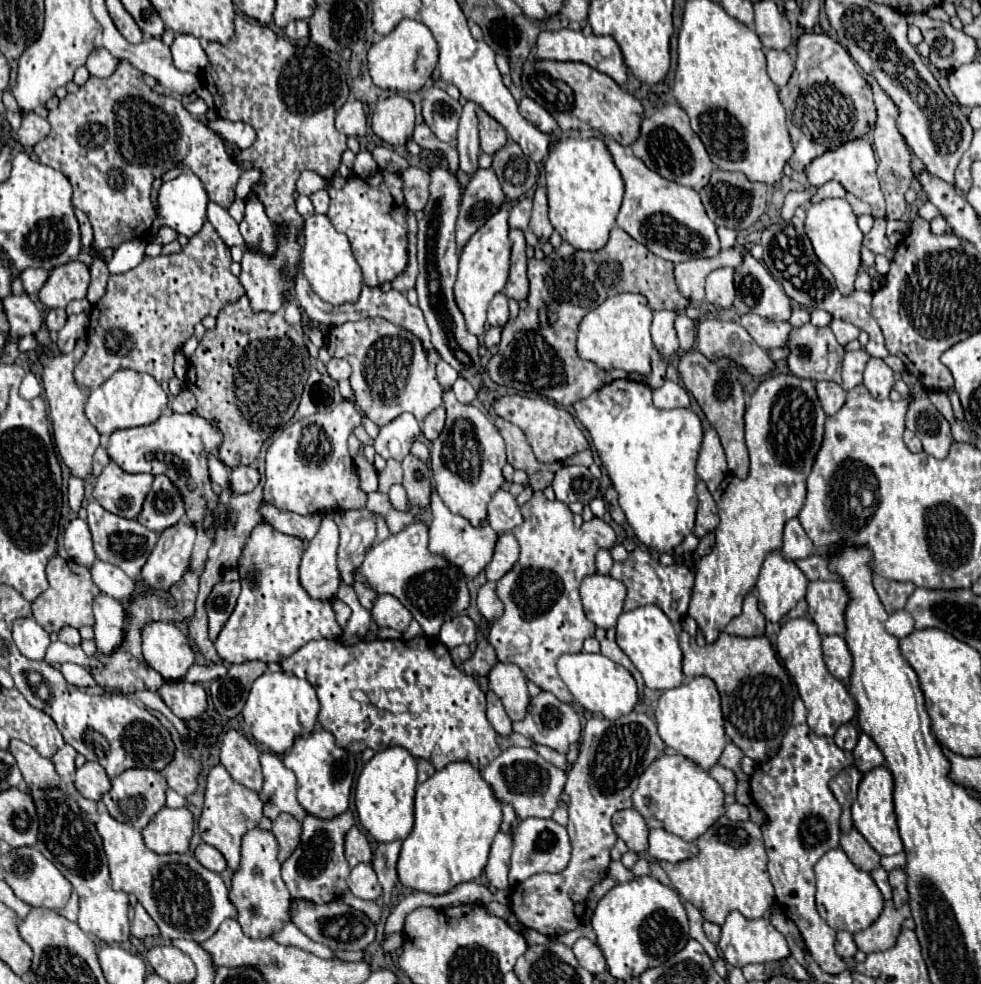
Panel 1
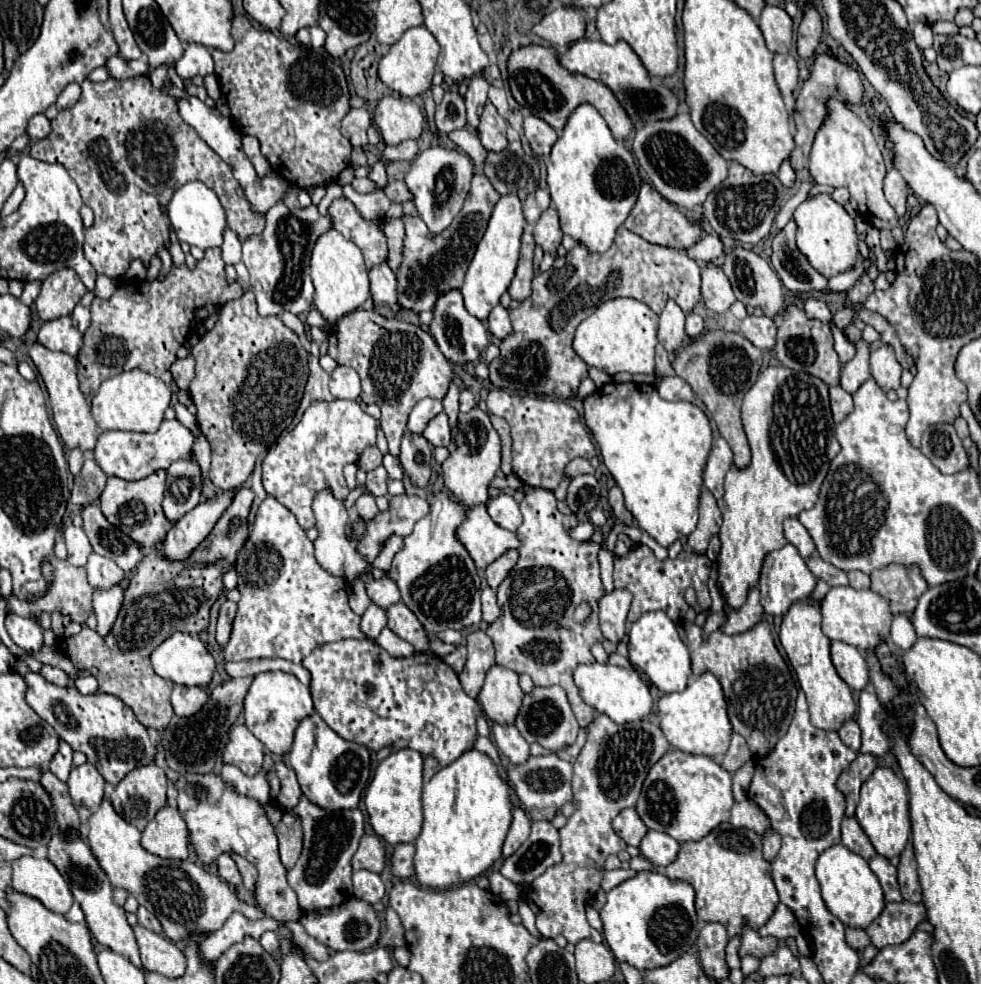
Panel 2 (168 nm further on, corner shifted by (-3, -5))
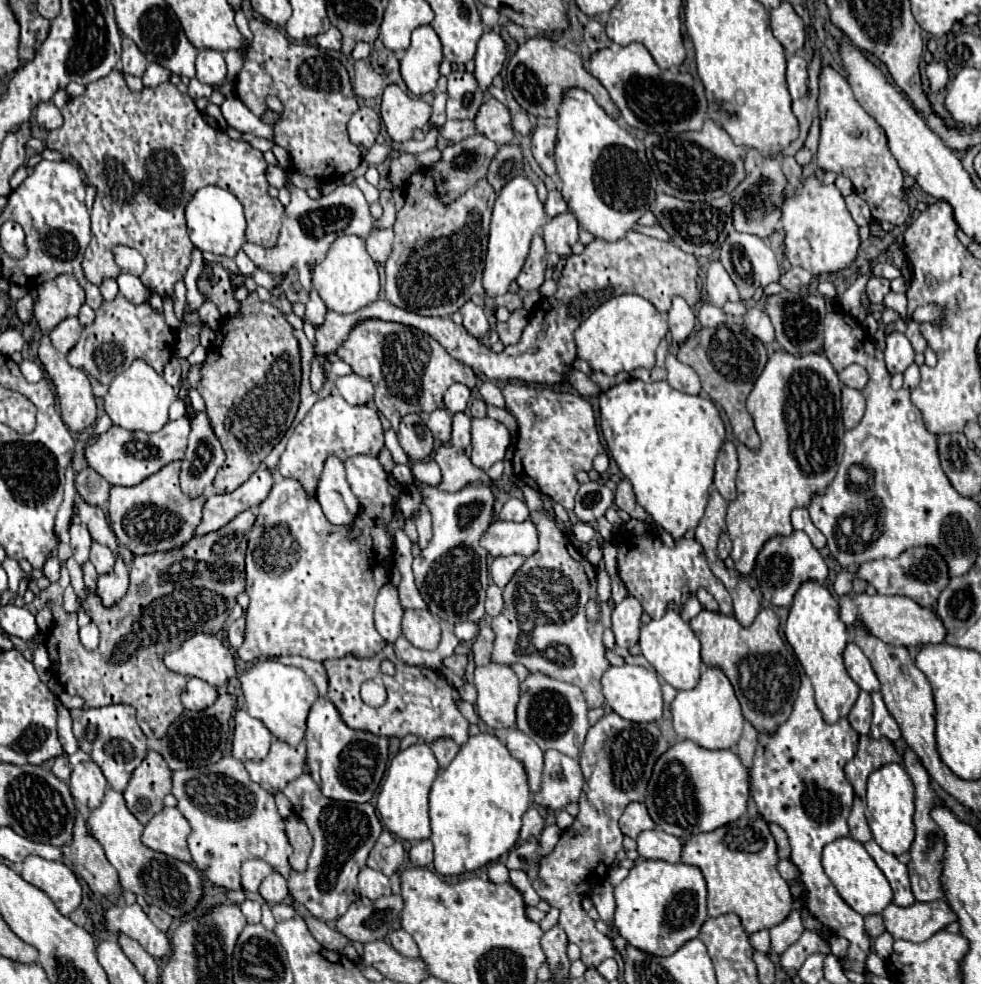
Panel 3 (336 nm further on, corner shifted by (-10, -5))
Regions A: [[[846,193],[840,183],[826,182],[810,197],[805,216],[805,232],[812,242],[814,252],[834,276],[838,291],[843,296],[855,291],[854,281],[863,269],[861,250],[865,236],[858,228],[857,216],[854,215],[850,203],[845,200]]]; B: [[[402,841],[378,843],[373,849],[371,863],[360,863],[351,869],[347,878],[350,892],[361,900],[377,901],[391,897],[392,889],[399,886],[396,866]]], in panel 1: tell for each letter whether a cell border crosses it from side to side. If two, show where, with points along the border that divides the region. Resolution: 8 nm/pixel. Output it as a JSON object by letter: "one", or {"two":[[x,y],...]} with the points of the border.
{"A":{"two":[[844,197],[827,197],[810,203]]},"B":{"two":[[371,863],[370,865],[380,885],[382,897]]}}

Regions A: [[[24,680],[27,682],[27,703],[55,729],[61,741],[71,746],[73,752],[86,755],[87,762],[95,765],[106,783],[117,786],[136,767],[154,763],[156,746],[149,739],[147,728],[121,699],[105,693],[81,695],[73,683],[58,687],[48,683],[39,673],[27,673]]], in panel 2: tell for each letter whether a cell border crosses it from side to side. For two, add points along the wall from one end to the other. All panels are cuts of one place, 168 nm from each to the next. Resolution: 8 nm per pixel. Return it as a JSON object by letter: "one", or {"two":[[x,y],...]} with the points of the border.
{"A":"one"}

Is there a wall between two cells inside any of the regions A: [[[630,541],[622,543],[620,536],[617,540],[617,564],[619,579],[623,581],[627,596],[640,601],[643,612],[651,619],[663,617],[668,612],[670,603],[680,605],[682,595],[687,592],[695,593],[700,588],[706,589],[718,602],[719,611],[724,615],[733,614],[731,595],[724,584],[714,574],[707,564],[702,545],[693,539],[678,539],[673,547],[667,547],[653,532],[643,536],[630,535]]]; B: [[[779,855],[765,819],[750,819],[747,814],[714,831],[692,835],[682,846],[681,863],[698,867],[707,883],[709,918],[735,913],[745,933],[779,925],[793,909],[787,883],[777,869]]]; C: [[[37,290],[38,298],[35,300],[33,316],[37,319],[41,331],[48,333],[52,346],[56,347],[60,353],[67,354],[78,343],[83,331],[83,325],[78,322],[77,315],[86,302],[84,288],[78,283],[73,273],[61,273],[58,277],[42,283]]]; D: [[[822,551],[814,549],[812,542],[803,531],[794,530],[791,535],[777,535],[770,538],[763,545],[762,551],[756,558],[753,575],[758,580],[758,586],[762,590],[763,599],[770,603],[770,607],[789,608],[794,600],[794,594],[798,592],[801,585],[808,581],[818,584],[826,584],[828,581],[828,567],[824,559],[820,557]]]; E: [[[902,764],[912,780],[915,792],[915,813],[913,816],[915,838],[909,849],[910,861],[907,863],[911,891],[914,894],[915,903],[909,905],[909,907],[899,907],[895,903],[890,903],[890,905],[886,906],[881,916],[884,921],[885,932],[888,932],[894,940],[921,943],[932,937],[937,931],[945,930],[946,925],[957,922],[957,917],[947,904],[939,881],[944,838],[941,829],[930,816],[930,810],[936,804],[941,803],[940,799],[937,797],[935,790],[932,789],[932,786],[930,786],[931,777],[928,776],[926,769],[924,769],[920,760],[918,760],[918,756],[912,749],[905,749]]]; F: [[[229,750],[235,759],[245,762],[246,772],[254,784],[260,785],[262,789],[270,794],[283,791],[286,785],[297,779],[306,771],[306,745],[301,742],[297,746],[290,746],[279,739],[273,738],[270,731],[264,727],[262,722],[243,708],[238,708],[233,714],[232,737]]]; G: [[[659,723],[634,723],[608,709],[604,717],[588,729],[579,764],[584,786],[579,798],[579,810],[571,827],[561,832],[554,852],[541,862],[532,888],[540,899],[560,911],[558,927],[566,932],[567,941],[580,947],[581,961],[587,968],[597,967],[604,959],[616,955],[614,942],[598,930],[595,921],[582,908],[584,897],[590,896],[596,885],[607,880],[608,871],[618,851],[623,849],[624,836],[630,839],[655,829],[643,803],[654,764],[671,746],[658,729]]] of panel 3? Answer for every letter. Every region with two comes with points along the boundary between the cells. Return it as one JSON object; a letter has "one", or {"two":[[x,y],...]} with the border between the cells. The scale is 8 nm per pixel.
{"A":"one","B":"one","C":{"two":[[76,316],[64,318],[48,333]]},"D":"one","E":{"two":[[943,898],[929,900],[915,902]]},"F":{"two":[[273,738],[266,755],[261,760],[244,761]]},"G":{"two":[[642,802],[630,802],[619,817],[619,829],[624,835]]}}

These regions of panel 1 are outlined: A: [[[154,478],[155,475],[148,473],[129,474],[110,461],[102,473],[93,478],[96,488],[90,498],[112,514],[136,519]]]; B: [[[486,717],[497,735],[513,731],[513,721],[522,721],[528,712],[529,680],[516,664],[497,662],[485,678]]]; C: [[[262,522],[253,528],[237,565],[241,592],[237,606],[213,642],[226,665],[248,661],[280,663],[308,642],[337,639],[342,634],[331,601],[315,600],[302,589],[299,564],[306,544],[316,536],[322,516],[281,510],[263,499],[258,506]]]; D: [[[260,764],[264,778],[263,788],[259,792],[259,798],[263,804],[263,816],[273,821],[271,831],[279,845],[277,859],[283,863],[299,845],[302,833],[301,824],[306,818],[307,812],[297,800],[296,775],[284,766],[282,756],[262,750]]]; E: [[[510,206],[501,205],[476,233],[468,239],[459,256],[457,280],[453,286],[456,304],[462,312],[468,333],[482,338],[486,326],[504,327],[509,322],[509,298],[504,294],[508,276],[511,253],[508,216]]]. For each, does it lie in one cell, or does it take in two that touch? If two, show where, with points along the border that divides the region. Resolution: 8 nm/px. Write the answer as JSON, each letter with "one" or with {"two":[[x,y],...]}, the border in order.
{"A":"one","B":{"two":[[486,690],[490,690],[500,701],[505,714],[512,721]]},"C":{"two":[[262,522],[269,523],[287,535],[294,535],[305,544]]},"D":{"two":[[273,821],[282,812],[286,812],[300,824]]},"E":{"two":[[502,291],[498,291],[488,304],[486,311],[487,325]]}}

